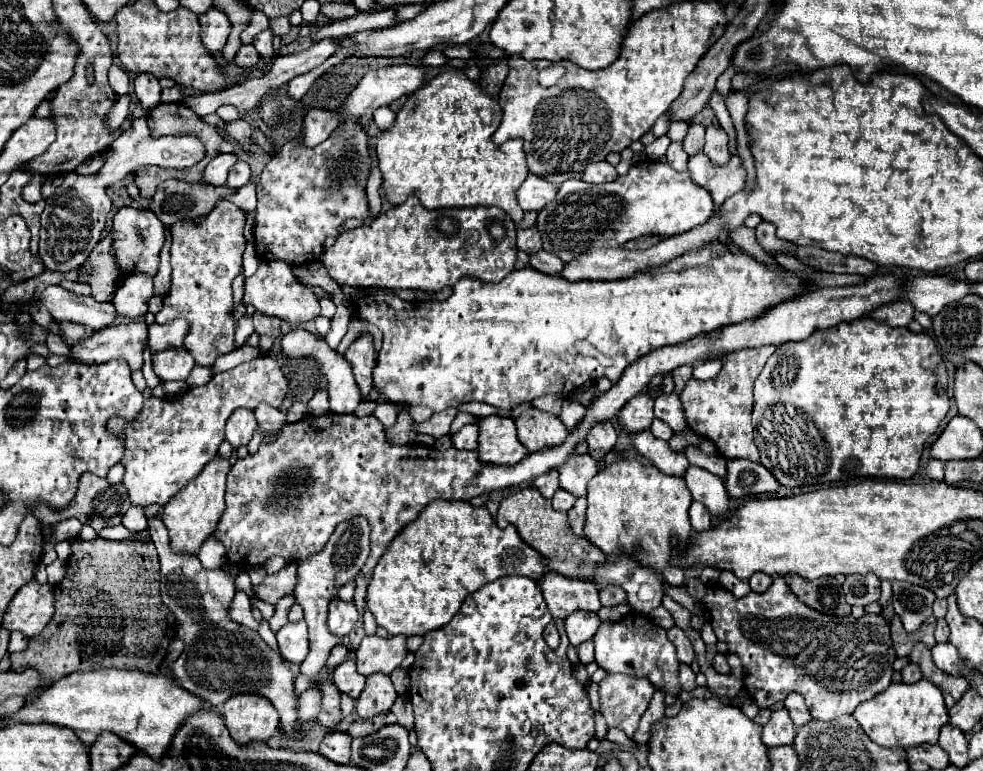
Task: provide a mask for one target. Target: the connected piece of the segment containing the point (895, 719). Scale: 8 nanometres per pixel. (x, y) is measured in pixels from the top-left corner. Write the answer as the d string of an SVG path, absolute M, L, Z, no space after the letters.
M919 680L915 684L891 684L883 694L871 698L871 702L863 702L863 706L857 706L853 716L867 732L867 736L875 744L885 748L937 744L939 730L949 722L941 690L927 680Z

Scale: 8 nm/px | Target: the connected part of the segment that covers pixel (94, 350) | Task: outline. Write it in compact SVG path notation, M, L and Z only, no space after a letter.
M129 322L107 326L95 330L89 338L81 340L71 348L71 356L79 364L103 364L111 358L125 358L131 370L139 370L143 366L143 348L147 342L147 324L145 322Z

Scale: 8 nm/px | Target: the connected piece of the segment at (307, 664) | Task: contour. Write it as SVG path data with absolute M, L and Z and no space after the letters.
M355 516L351 520L345 520L335 528L331 538L327 540L327 546L323 546L321 552L317 552L297 564L295 596L297 596L297 604L305 612L305 622L309 626L309 656L301 664L301 674L313 678L313 686L299 696L299 722L303 722L303 726L317 720L319 698L321 698L319 688L317 688L321 682L319 672L325 666L325 660L327 660L331 648L341 642L341 638L331 636L331 632L327 630L327 602L331 602L331 598L337 596L337 590L341 584L357 578L359 570L363 568L363 564L371 552L369 534L371 534L371 526L369 526L367 518Z

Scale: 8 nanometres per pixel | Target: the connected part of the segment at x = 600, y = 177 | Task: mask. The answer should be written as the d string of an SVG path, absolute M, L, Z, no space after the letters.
M593 162L589 164L583 172L581 172L581 180L589 182L589 184L603 184L603 182L613 182L617 178L617 170L615 166L611 166L609 162Z

